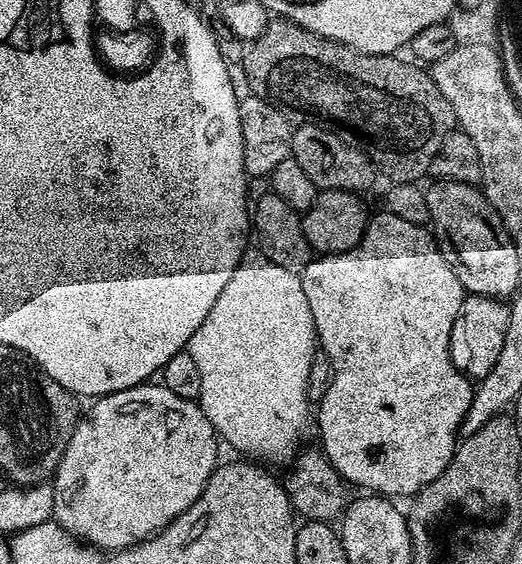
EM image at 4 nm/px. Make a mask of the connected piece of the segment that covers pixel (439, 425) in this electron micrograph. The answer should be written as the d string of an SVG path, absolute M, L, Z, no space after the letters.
M380 210L376 216L374 213L368 219L367 229L363 231L361 242L353 246L353 250L313 258L301 269L301 275L305 286L305 299L309 302L309 310L313 310L318 347L327 355L331 363L329 390L325 390L325 398L317 404L319 436L323 439L323 444L321 443L323 455L338 470L348 485L356 484L357 487L363 488L359 490L370 490L384 498L414 497L416 492L429 486L429 482L436 480L445 470L445 466L449 466L451 456L457 447L457 437L460 435L463 419L471 405L472 381L451 361L451 331L465 295L457 274L453 274L449 262L445 262L441 254L434 235L424 225L414 224L397 214Z

